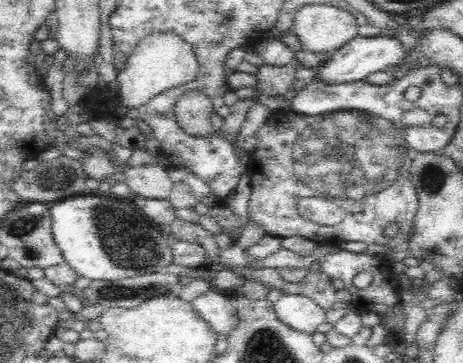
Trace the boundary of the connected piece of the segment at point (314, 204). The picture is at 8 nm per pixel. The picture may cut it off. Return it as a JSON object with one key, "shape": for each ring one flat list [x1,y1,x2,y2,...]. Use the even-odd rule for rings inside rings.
{"shape":[[305,197,298,201,297,208,305,220,313,221,321,226,340,223,345,216,345,211,336,205,335,200,330,197]]}

